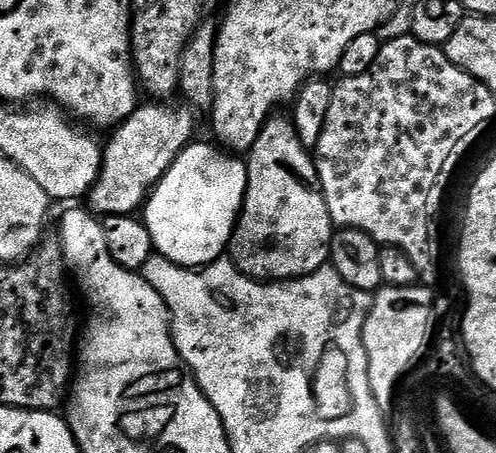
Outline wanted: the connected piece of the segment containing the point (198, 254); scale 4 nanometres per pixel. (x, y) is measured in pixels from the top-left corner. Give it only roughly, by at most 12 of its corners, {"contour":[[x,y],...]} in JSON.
{"contour":[[188,145],[141,210],[155,253],[202,269],[228,252],[246,160]]}

